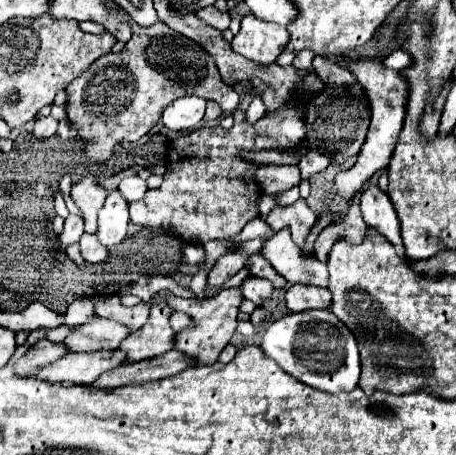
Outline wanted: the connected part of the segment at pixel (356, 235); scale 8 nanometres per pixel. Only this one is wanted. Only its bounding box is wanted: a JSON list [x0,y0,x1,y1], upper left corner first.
[315,203,367,261]

